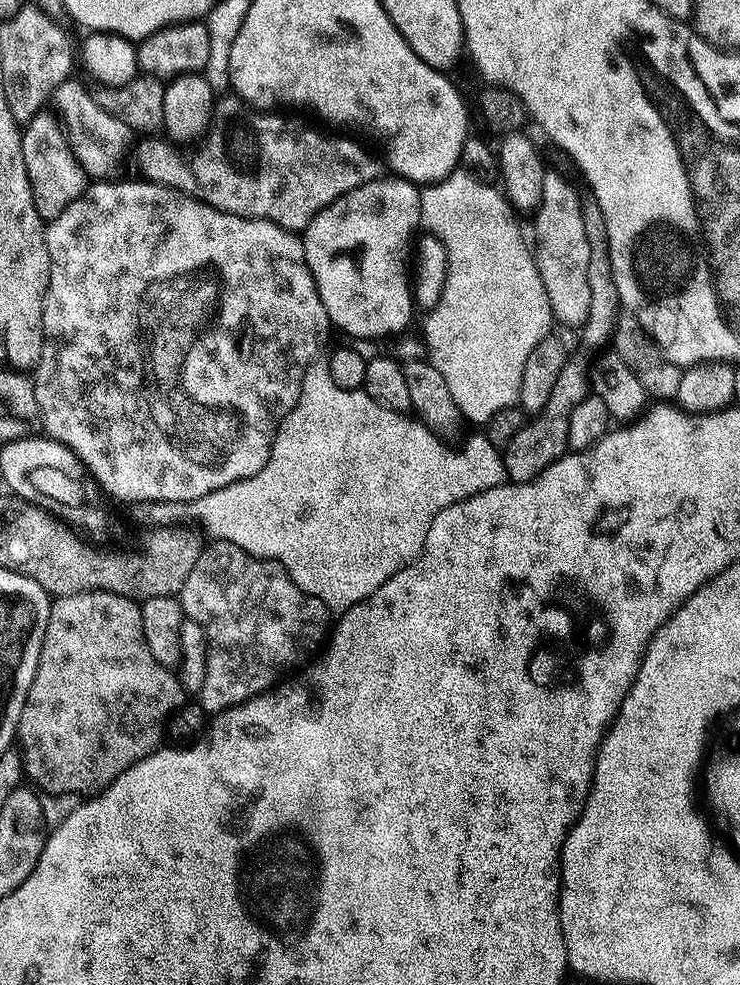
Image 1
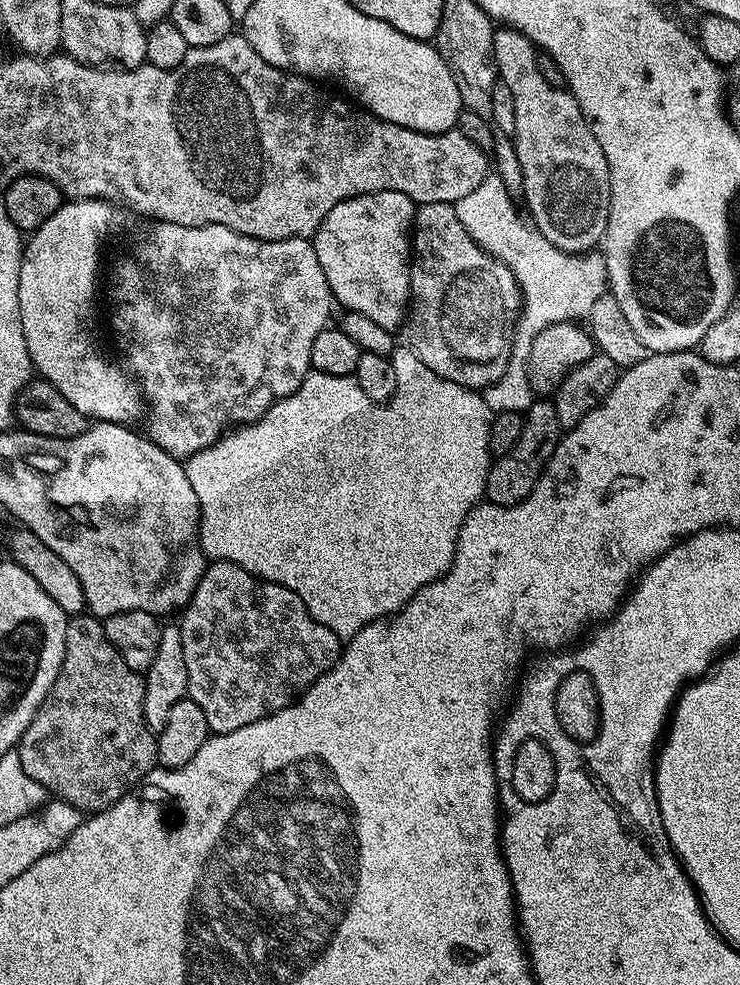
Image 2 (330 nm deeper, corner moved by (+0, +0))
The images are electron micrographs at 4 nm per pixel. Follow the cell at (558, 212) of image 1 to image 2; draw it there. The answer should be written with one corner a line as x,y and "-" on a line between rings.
497,27
494,31
494,62
499,83
514,94
514,143
518,162
522,162
524,190
522,200
528,203
527,215
531,223
558,250
563,252
591,252
604,239
610,210
610,174
606,154
598,146
598,138
590,130
578,102
563,87
555,88
544,77
536,61
538,49
530,38
513,28

